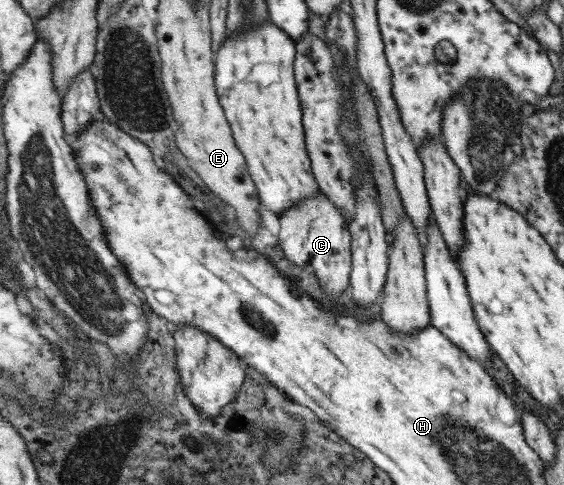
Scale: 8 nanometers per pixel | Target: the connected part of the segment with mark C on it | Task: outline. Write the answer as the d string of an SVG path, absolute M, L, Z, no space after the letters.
M319 191L280 215L279 223L278 236L284 255L294 265L310 265L313 268L320 280L322 291L325 291L322 302L328 308L334 307L344 291L350 287L353 270L353 237L343 213L323 191Z

